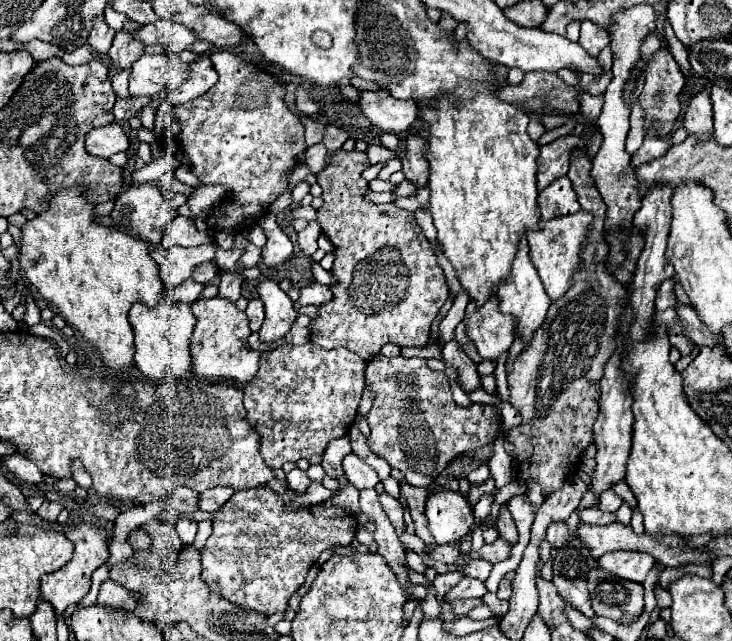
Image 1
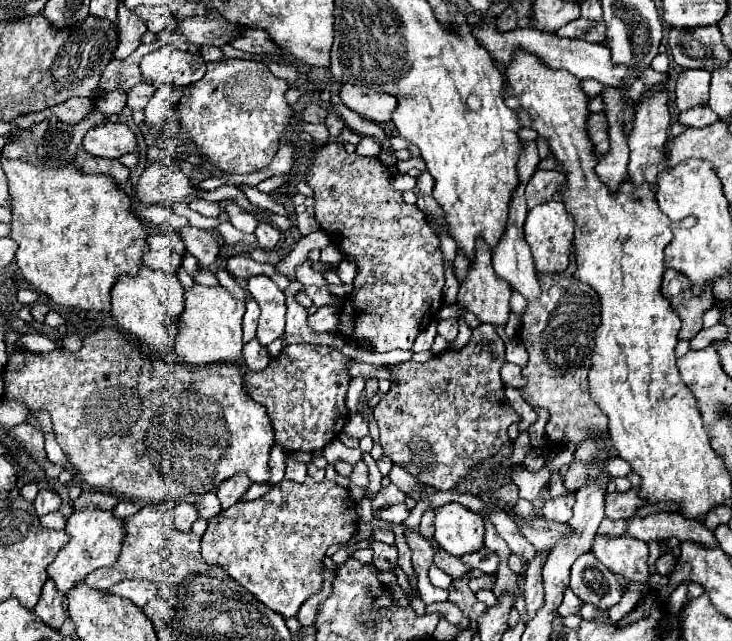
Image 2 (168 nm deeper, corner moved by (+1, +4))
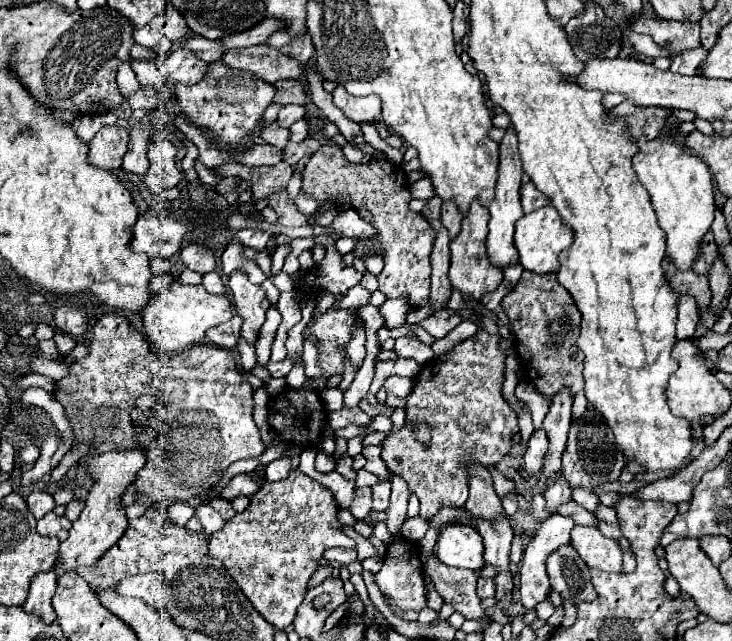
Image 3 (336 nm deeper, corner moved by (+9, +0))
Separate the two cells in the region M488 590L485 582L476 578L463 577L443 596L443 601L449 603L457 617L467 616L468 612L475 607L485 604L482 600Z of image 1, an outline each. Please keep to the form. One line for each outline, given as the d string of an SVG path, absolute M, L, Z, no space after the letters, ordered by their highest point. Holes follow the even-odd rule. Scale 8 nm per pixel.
M463 577L462 580L453 586L445 594L447 600L453 599L471 599L471 598L483 598L488 590L486 589L485 582L476 580L476 578L466 578Z
M443 596L442 599L444 602L446 601L451 605L454 613L456 614L457 617L462 617L462 616L467 616L468 612L472 610L475 607L478 607L480 605L485 604L482 600L482 598L471 598L471 599L453 599L453 600L447 600L445 596Z

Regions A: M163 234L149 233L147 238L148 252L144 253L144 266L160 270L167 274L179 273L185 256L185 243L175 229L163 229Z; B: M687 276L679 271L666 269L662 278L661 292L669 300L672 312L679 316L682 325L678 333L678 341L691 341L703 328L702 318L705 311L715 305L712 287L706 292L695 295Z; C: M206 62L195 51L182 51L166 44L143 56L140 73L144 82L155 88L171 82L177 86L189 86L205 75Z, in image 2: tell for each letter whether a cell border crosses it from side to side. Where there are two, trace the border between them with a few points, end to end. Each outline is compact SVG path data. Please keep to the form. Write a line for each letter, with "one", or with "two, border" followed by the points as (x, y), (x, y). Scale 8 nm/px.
A: one
B: one
C: one

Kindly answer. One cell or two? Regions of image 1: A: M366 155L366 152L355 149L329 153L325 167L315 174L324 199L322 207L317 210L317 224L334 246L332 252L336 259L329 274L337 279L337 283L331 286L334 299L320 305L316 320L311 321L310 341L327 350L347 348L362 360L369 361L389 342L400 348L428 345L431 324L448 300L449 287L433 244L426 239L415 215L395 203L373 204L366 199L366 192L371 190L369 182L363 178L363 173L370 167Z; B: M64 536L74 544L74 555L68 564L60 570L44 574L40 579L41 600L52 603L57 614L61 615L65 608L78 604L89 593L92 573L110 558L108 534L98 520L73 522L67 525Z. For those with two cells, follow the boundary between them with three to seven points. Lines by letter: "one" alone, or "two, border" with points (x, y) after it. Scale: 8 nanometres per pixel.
A: one
B: one

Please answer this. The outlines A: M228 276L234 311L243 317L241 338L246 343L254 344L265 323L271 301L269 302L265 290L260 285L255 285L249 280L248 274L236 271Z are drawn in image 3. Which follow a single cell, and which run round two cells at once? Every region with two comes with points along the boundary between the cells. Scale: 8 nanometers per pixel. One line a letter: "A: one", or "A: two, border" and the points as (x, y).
A: one

